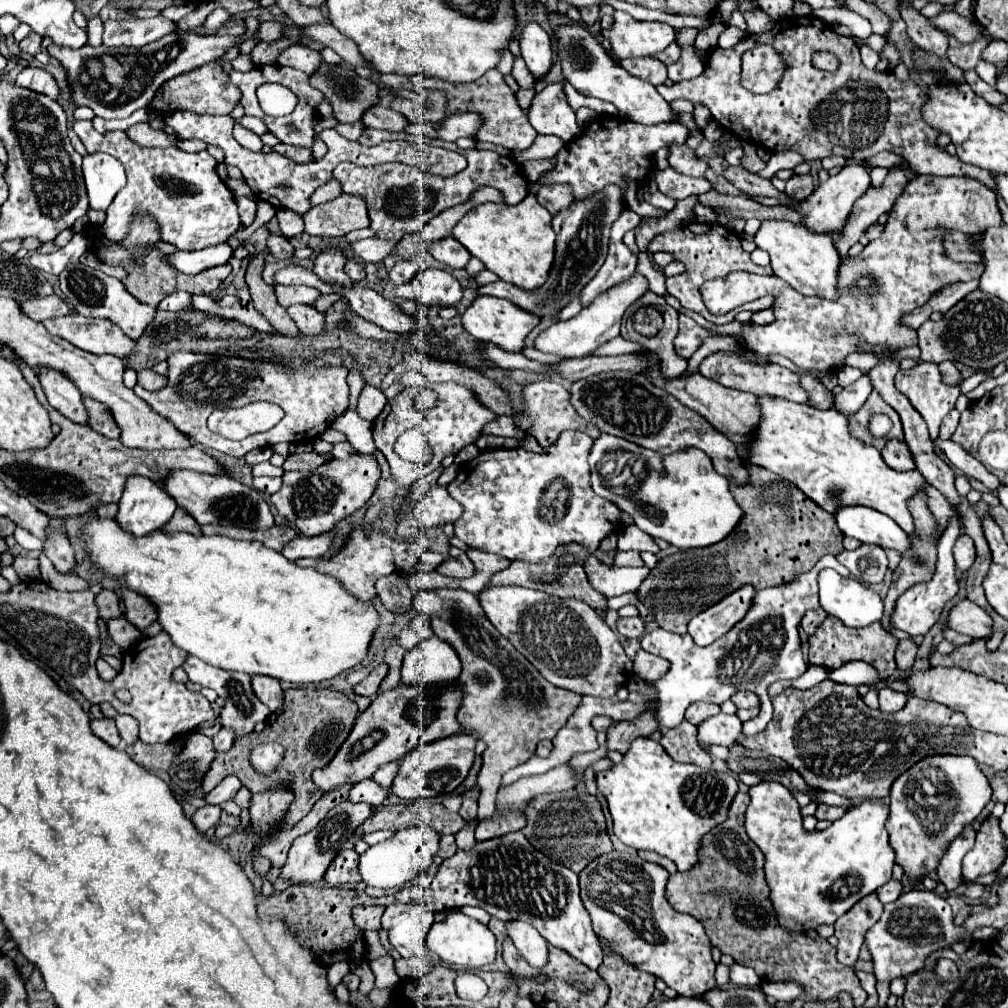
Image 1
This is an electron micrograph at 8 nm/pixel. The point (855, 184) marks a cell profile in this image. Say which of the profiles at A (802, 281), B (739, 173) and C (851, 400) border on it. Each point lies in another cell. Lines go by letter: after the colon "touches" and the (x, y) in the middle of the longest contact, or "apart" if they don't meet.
A: touches (811, 231)
B: touches (769, 197)
C: apart

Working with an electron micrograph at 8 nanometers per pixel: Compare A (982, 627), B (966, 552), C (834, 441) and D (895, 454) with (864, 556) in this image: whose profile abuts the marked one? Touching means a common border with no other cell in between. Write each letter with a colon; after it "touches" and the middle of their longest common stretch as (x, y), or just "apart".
A: apart
B: apart
C: apart
D: apart

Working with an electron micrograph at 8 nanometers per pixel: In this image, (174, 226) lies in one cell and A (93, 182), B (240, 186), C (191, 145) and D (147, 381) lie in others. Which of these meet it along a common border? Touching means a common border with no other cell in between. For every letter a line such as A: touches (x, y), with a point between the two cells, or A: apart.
A: touches (123, 168)
B: touches (229, 188)
C: touches (188, 152)
D: apart

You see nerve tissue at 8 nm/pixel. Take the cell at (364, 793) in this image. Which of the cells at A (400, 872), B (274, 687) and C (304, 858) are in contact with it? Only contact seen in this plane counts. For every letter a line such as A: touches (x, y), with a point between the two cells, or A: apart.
A: apart
B: apart
C: touches (360, 801)

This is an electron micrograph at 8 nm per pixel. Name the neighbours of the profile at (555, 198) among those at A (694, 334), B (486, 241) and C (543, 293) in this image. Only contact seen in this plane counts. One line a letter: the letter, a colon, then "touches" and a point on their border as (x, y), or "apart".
A: apart
B: touches (542, 206)
C: touches (563, 208)

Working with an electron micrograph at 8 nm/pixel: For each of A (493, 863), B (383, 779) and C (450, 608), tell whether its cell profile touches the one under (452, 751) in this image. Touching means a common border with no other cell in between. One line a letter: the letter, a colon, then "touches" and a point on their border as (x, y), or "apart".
A: apart
B: touches (395, 775)
C: touches (472, 735)

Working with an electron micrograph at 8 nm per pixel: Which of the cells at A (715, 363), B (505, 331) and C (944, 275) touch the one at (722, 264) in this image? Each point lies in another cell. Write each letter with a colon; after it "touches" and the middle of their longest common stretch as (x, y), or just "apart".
A: apart
B: apart
C: touches (743, 271)

